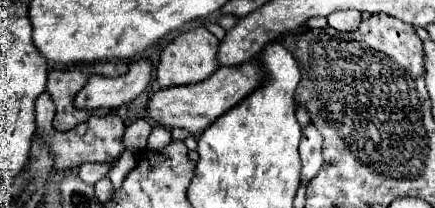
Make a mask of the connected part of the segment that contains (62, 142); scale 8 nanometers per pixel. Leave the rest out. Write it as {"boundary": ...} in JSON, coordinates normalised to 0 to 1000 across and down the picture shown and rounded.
{"boundary":[[[97,442],[83,481],[83,615],[92,625],[97,673],[120,712],[120,750],[124,750],[124,798],[133,827],[143,817],[170,817],[198,779],[253,779],[262,788],[271,769],[271,750],[285,731],[285,692],[280,692],[280,654],[285,654],[285,587],[267,558],[267,548],[248,548],[248,558],[216,558],[189,596],[179,596],[170,625],[161,635],[133,635],[120,615],[120,577],[124,577],[129,519],[120,500],[120,471],[110,442]]]}

